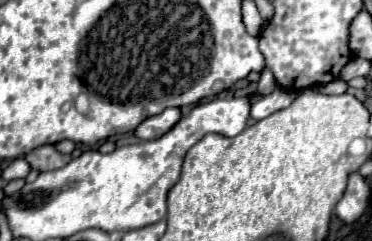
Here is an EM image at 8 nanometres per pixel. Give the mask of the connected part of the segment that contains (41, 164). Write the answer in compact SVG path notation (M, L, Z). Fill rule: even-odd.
M41 146L25 156L25 160L31 164L31 168L39 172L49 172L55 168L61 168L63 164L71 162L69 154L61 154L55 150L55 146Z

